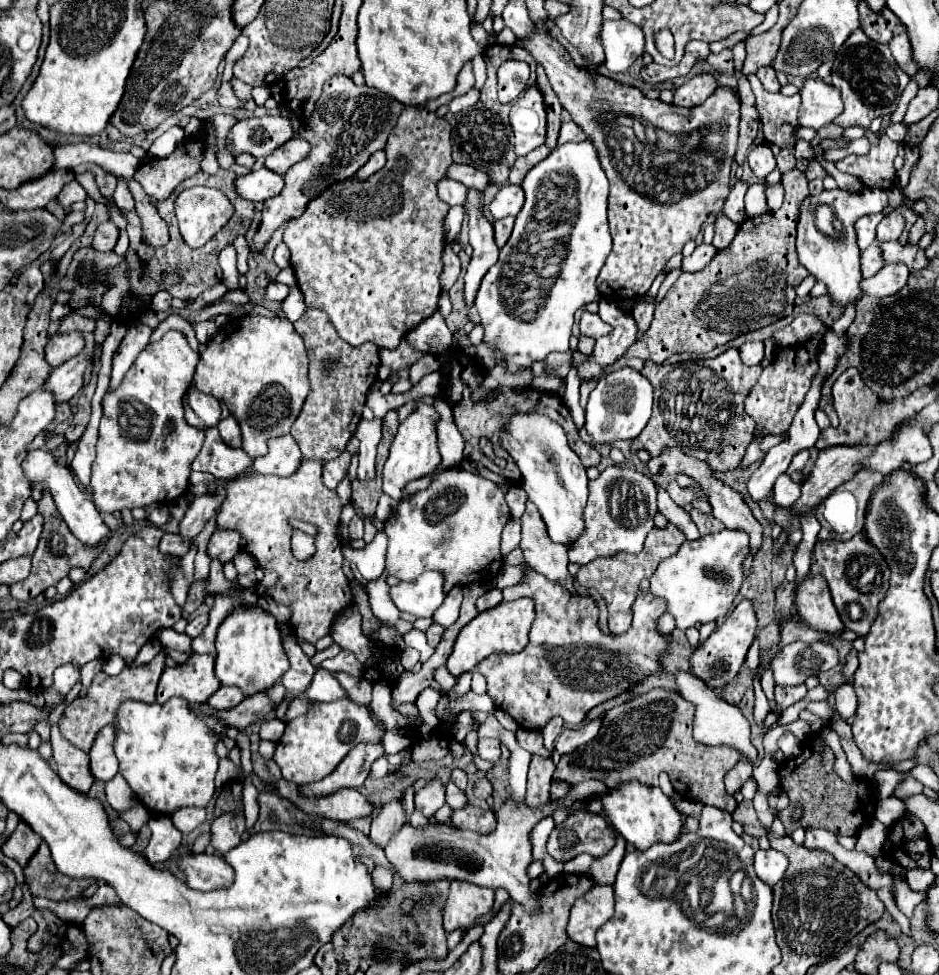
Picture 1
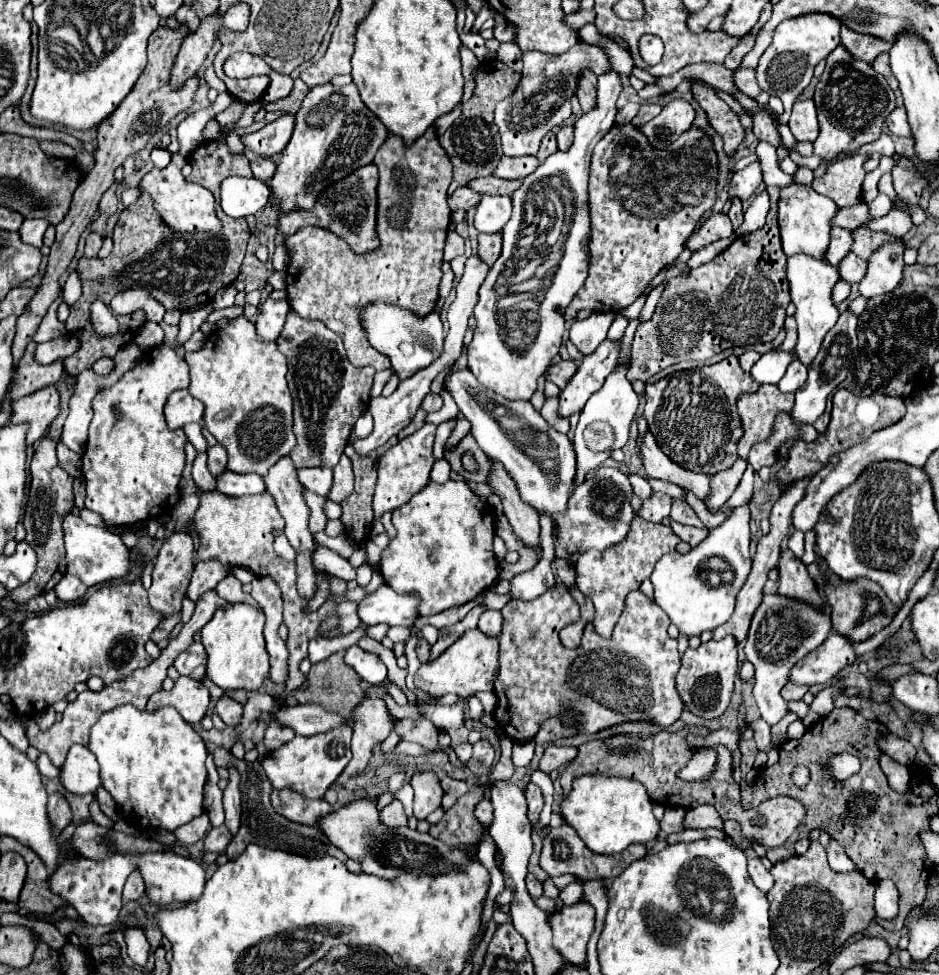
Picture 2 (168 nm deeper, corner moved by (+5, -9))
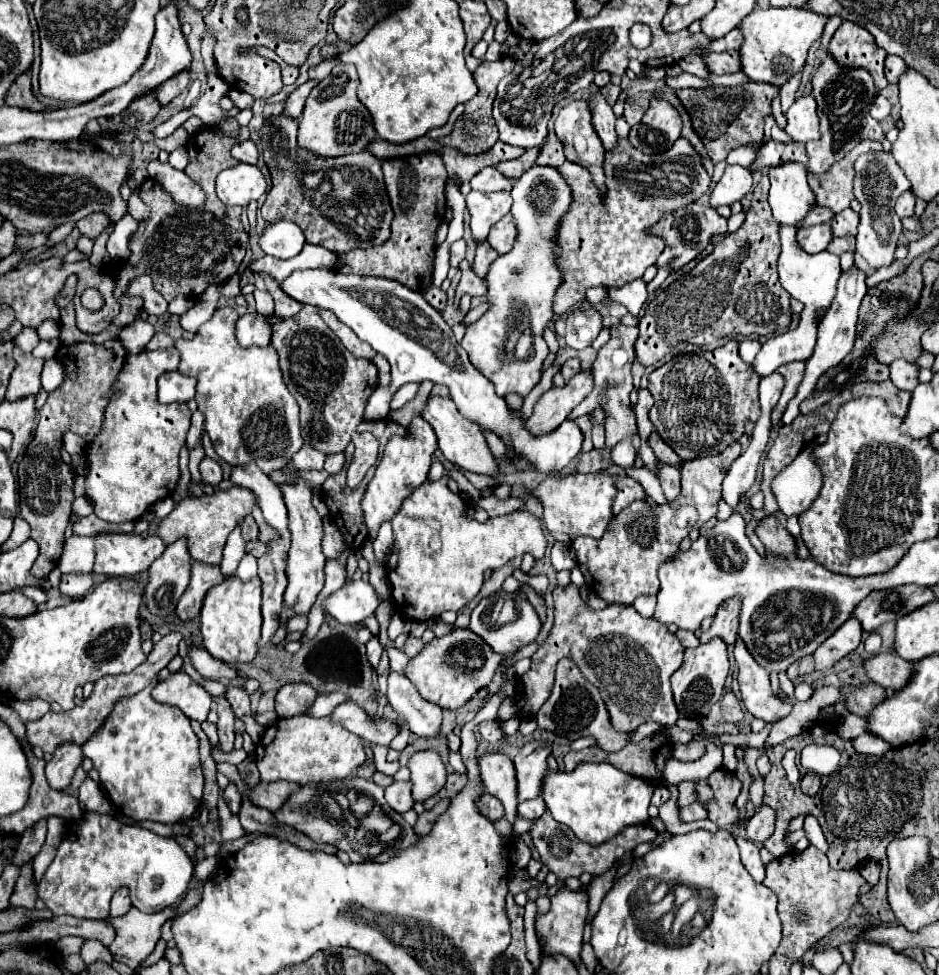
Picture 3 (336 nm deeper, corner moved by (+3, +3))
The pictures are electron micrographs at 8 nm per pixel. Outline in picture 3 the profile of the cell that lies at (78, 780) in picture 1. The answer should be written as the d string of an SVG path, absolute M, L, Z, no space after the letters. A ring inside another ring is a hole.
M39 820L35 826L27 828L21 834L21 842L19 842L19 846L17 846L15 856L11 858L11 862L21 868L29 860L33 860L39 854L43 842L45 842L45 834L47 834L47 820Z

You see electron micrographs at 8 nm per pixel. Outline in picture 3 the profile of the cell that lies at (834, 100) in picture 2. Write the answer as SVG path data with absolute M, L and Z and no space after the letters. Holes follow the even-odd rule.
M831 56L823 60L813 76L813 94L817 100L817 112L821 120L821 138L815 142L807 142L809 164L807 170L811 174L821 174L831 168L835 160L841 160L849 150L853 150L861 140L885 140L885 132L877 120L873 120L867 112L871 100L877 96L873 78L863 68L843 68Z

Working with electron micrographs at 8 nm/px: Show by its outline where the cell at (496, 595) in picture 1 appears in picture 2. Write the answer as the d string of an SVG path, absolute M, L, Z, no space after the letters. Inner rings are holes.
M485 610L479 618L479 630L489 634L489 636L499 636L501 634L501 612L497 610Z

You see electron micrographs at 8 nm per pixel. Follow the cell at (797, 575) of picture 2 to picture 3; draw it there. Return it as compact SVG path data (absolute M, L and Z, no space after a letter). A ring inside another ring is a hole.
M773 514L765 516L761 522L757 522L755 534L759 536L759 540L765 544L765 548L769 552L779 554L779 556L789 556L789 558L795 556L793 536L777 522L777 518Z

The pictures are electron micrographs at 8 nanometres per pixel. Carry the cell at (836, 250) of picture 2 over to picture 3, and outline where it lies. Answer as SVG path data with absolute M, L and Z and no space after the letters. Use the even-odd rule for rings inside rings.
M817 224L811 228L797 230L797 240L799 240L799 248L803 248L805 252L817 254L817 252L823 252L827 244L833 240L833 232L829 224Z

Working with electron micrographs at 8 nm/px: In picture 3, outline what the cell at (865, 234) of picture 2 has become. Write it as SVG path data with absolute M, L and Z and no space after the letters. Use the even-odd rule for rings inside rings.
M845 208L843 212L835 214L835 220L831 220L831 230L835 232L835 236L847 236L857 232L857 224L859 224L859 214L853 212L851 208Z

